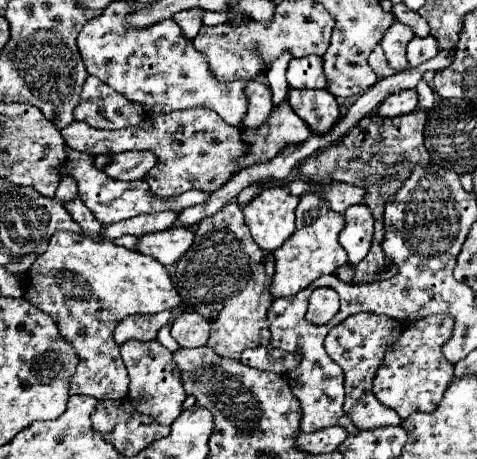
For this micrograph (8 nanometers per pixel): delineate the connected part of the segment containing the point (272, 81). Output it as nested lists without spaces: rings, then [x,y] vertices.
[[[284,53],[280,55],[272,67],[268,69],[266,73],[266,79],[268,79],[268,85],[274,93],[274,107],[280,107],[284,99],[288,99],[288,83],[286,83],[286,67],[288,67],[288,61],[290,61],[290,55]]]

